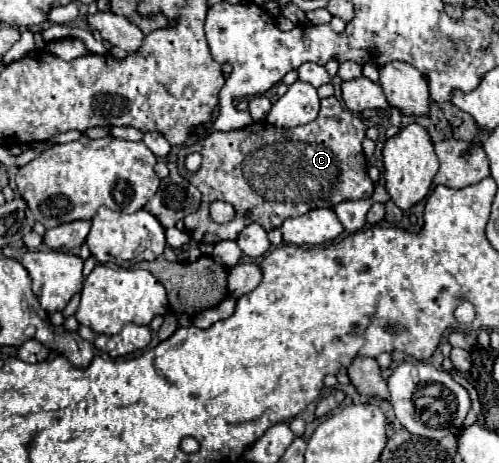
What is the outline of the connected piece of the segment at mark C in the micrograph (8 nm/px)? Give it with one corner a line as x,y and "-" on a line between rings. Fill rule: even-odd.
335,96
323,98
323,106
321,112
317,116
317,120
305,124
305,126
297,126
297,128
277,128
271,126
269,122
253,122
251,126
245,126
241,130
231,130
231,132
213,132
207,138
195,142
193,146
185,146
177,152
177,170
181,172
181,176
185,176
185,180
189,180
193,186
199,188
199,192
203,194
201,198
201,208
189,216
185,216
185,230
189,232
189,236
195,242
209,242
209,244
217,244
221,240
237,240
239,232
251,224
257,222
261,224
267,232
281,228
283,220
291,218
291,216
301,216
303,212
307,212
313,204
319,204
323,200
325,208
333,208
345,200
361,200
361,198
369,198
373,194
373,182
367,174
367,162
365,162
365,154
363,154
363,140
365,140
365,130
367,126
363,124
361,118
353,116
353,112
349,112
-
189,152
199,152
203,156
203,164
199,168
197,174
189,174
183,166
183,160
-
277,180
281,184
285,184
285,190
277,190
271,184
277,184
-
289,184
293,184
293,188
297,190
295,196
289,196
-
221,200
227,202
235,208
235,218
227,224
217,224
209,218
209,204

